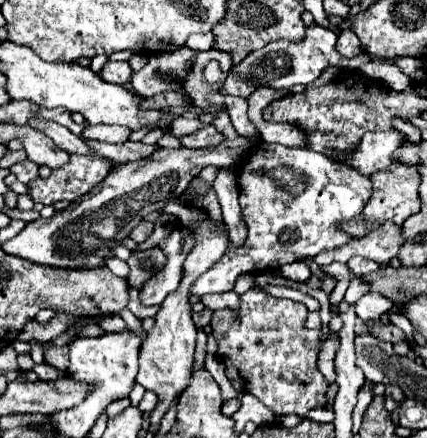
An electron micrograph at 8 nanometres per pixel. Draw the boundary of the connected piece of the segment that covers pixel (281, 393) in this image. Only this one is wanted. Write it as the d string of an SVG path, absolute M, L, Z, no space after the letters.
M250 289L240 297L240 309L220 309L212 315L212 335L218 341L218 357L226 367L230 381L238 381L244 391L258 397L276 415L306 415L310 409L326 407L326 389L322 373L316 367L320 353L320 331L310 331L304 327L308 309L302 303L290 299L276 299L260 289Z

